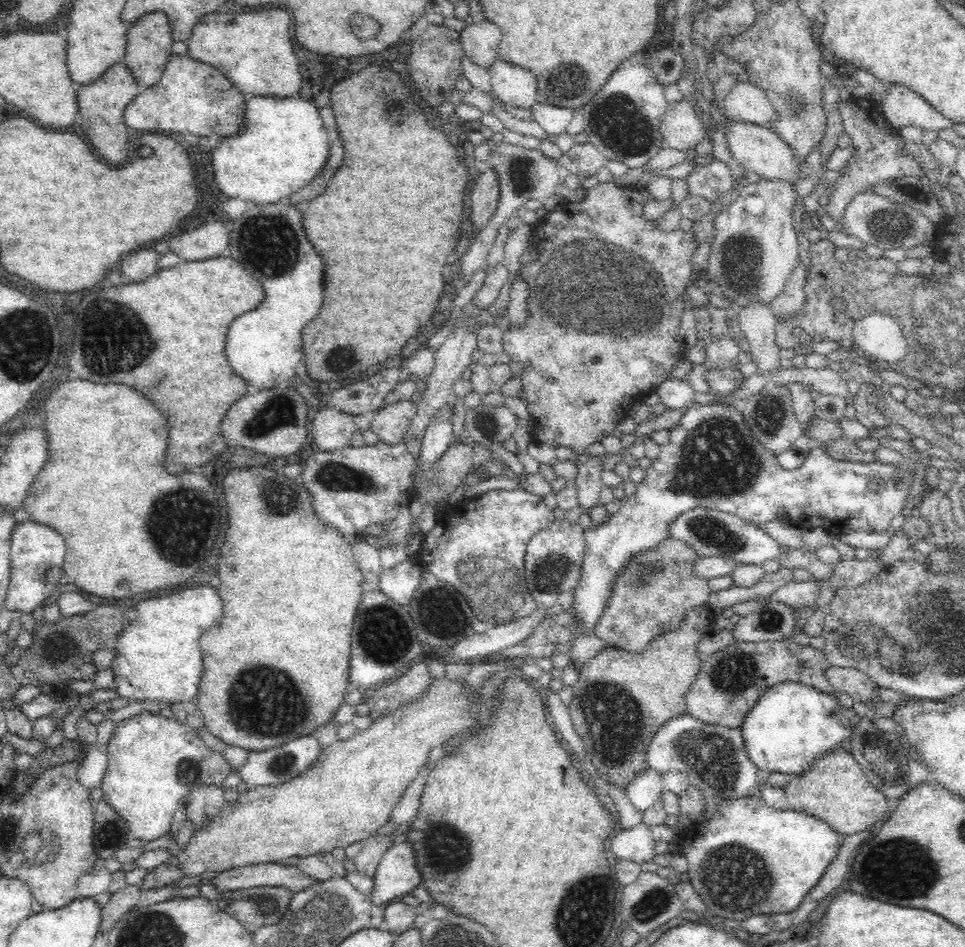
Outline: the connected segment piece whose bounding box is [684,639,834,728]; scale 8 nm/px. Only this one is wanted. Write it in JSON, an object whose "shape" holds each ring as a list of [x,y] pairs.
{"shape":[[[792,639],[759,643],[734,640],[722,650],[704,657],[696,680],[684,696],[687,713],[706,724],[736,728],[760,696],[775,684],[788,680],[809,685],[820,692],[834,691],[826,677],[830,666],[823,649],[798,645]]]}

